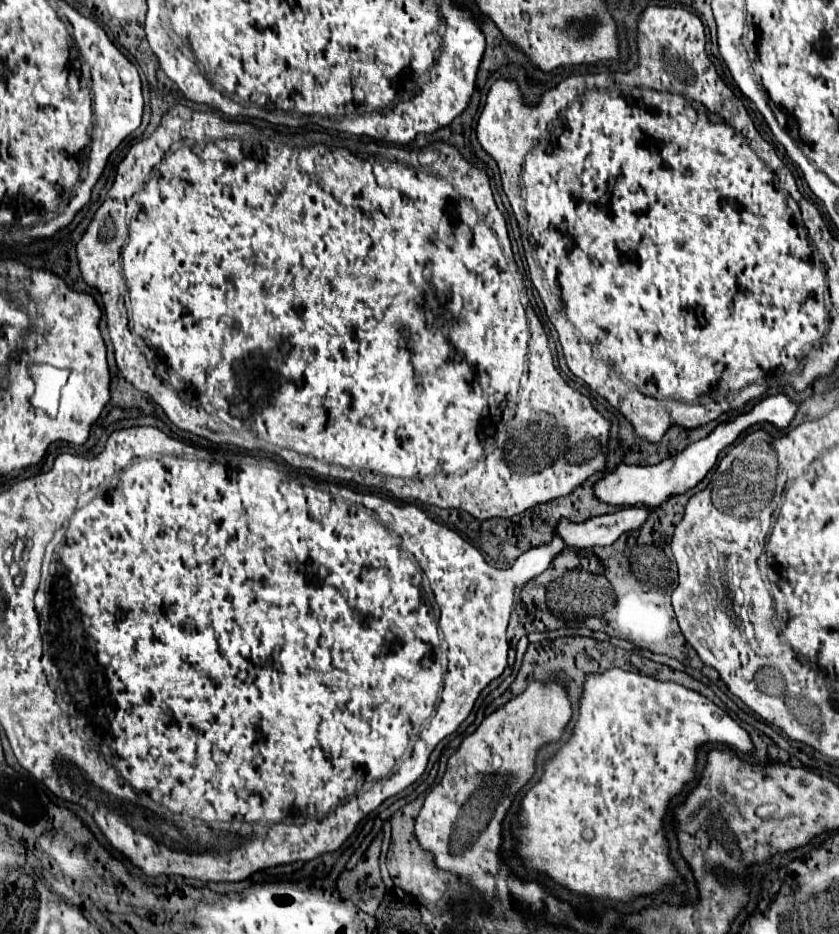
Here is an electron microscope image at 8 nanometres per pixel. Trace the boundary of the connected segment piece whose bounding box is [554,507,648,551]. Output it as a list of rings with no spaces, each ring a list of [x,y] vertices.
[[[626,507],[626,509],[620,509],[616,513],[610,513],[610,515],[600,515],[600,517],[590,517],[582,523],[572,523],[568,519],[562,519],[556,529],[554,529],[554,535],[558,535],[564,543],[566,543],[566,549],[592,549],[592,547],[598,547],[598,545],[612,545],[622,533],[630,531],[630,529],[638,529],[648,517],[648,511],[642,509],[642,507]]]

